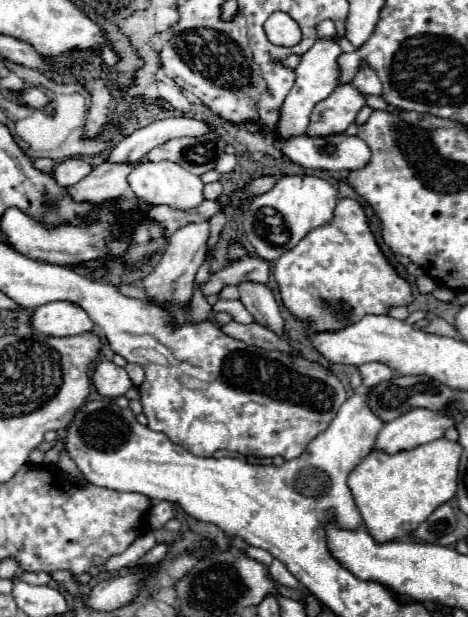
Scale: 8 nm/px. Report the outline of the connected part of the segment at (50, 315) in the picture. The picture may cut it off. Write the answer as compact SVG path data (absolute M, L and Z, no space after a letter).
M55 301L35 309L33 327L37 333L53 337L71 337L89 333L95 329L95 323L89 319L85 309L71 301Z

